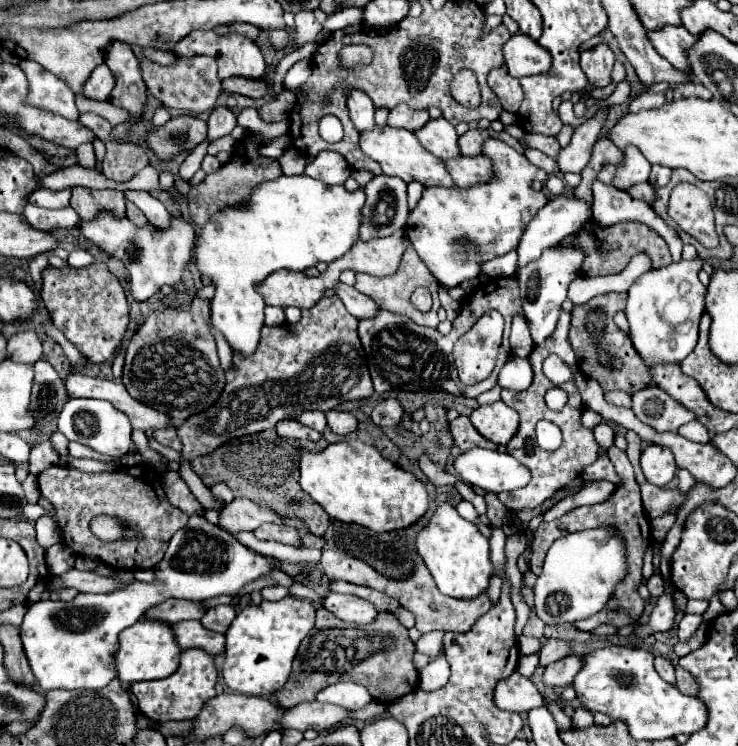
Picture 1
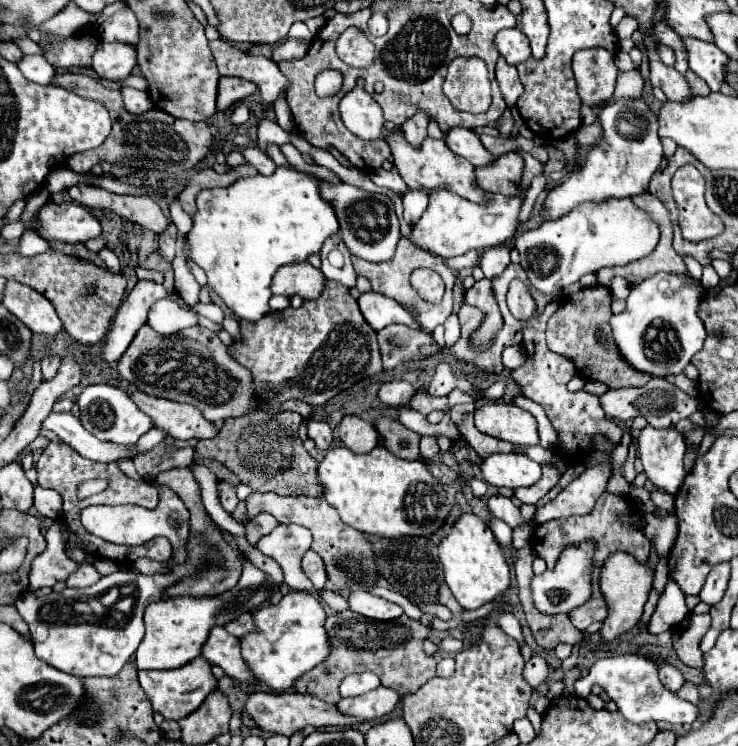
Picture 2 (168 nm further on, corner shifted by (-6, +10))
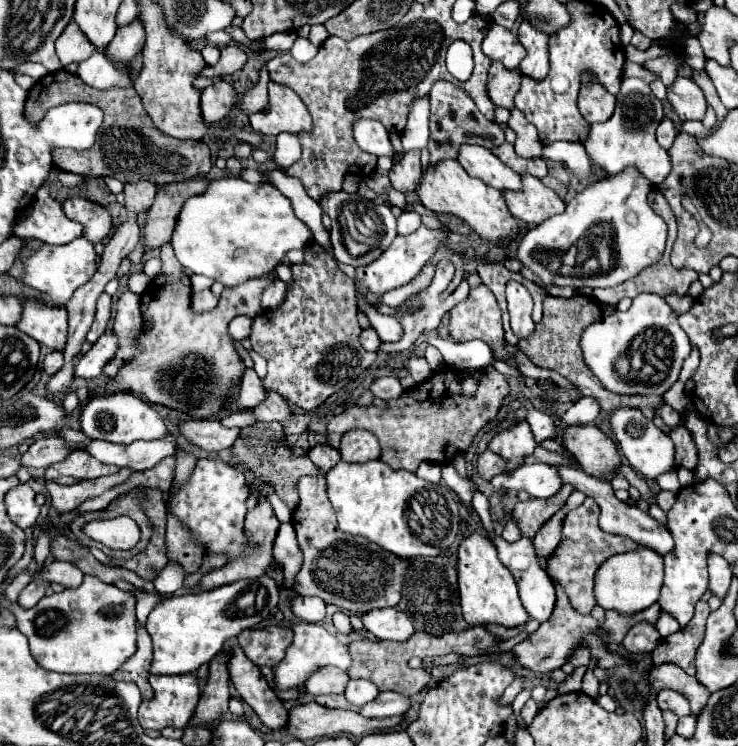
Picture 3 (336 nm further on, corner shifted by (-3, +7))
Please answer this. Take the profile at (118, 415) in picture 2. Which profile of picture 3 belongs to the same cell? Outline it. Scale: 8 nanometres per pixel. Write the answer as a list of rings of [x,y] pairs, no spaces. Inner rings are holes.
[[[119,392],[115,396],[101,396],[91,400],[81,414],[83,432],[93,440],[107,440],[115,444],[131,444],[135,440],[153,440],[167,434],[161,416],[139,396],[131,392]]]

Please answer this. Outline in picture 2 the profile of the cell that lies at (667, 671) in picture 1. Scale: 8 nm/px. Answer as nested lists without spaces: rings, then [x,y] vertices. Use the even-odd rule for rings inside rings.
[[[664,661],[660,667],[660,681],[670,689],[670,691],[678,691],[684,683],[682,673],[678,671],[678,667],[674,667],[670,661]]]

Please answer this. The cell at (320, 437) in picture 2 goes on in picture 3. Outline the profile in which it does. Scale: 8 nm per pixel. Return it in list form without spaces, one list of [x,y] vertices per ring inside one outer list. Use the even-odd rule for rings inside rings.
[[[325,444],[311,448],[311,450],[307,452],[307,456],[309,456],[311,462],[319,468],[321,474],[327,474],[337,462],[341,462],[341,454],[339,454],[337,450],[333,450],[333,448],[327,448]]]

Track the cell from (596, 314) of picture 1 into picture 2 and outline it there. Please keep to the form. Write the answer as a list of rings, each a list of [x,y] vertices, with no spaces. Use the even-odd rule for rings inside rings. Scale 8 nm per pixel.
[[[600,285],[592,289],[580,289],[574,295],[564,297],[562,309],[554,313],[548,321],[546,329],[546,341],[548,349],[554,353],[566,355],[572,361],[576,361],[576,369],[582,377],[592,379],[592,381],[604,381],[608,387],[642,387],[650,381],[650,373],[636,371],[618,351],[612,327],[610,327],[610,303],[612,303],[612,293]]]

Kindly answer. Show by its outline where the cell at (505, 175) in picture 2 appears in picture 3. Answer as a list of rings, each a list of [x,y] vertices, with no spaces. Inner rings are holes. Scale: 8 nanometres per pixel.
[[[533,176],[521,178],[523,192],[503,192],[509,210],[517,220],[523,220],[527,226],[537,226],[565,210],[565,202],[541,180]]]

